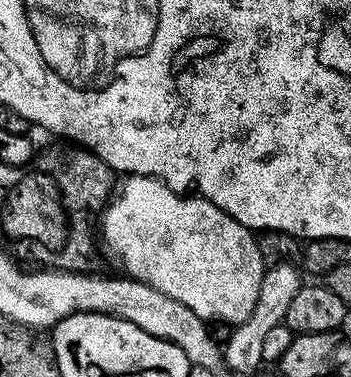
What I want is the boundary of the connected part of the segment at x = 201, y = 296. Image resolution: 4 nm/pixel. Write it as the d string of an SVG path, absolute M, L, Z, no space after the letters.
M129 176L124 181L121 191L112 195L99 218L100 245L102 242L106 252L121 262L125 269L122 271L171 296L171 300L187 304L187 308L200 318L227 320L234 324L247 320L259 299L260 284L267 269L267 262L261 259L261 250L253 239L256 238L254 231L227 216L227 212L215 208L215 204L206 198L182 196L160 178Z

